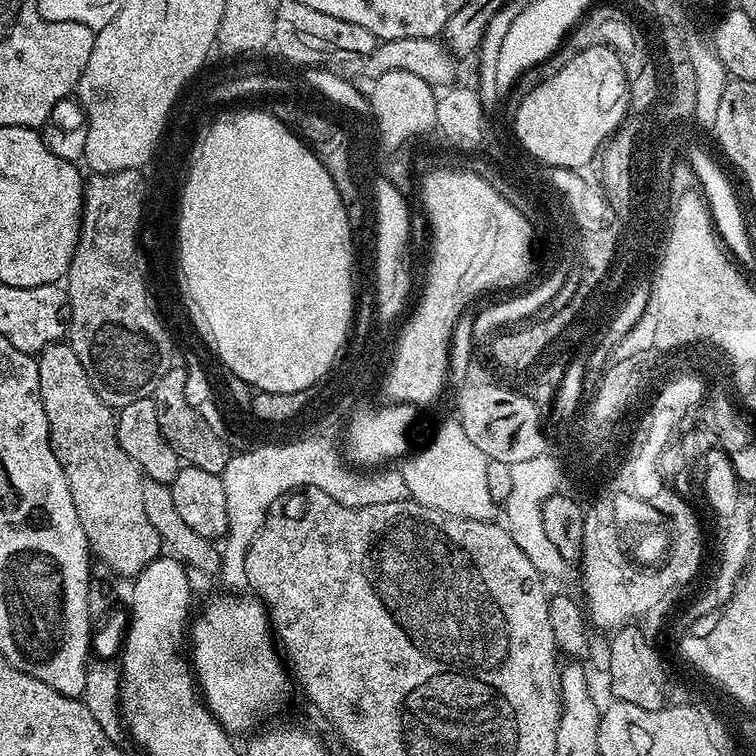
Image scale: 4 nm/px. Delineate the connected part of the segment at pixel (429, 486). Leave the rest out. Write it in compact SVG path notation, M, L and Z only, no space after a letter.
M451 419L433 434L432 441L421 452L413 451L403 461L405 464L399 465L402 478L406 478L409 497L422 506L458 518L495 521L498 505L490 498L486 486L489 459L470 442L470 438L466 438L466 430L462 430L459 419Z

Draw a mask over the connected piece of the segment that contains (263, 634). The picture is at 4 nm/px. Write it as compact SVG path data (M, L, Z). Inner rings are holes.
M247 595L214 597L190 624L190 663L199 691L229 734L251 733L259 716L274 711L283 702L288 680L290 684L285 661L274 643L268 610L255 595Z

